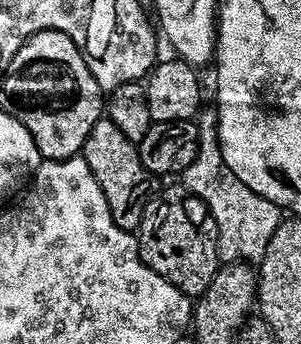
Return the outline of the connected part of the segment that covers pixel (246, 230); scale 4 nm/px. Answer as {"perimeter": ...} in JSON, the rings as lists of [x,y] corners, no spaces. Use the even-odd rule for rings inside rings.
{"perimeter":[[[206,104],[197,113],[195,122],[198,127],[197,154],[188,166],[180,170],[179,176],[181,176],[182,181],[180,181],[180,184],[208,206],[217,234],[218,258],[225,263],[240,261],[259,263],[267,251],[267,243],[271,239],[271,235],[275,235],[275,227],[279,227],[279,223],[283,220],[282,210],[277,208],[274,201],[263,199],[263,195],[255,195],[255,191],[251,191],[251,187],[247,187],[247,183],[243,183],[243,179],[235,179],[235,171],[231,171],[231,167],[227,167],[227,163],[223,163],[221,144],[217,139],[219,134],[218,106],[216,104],[209,106]]]}

